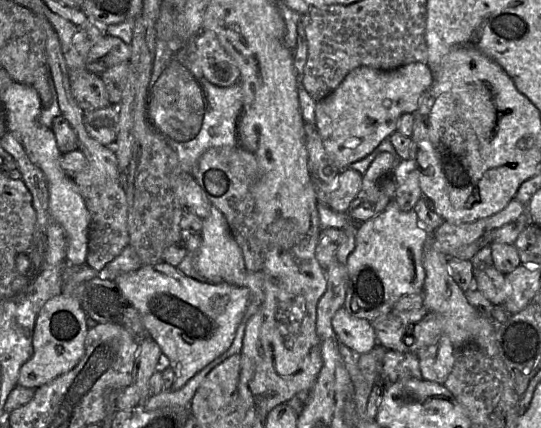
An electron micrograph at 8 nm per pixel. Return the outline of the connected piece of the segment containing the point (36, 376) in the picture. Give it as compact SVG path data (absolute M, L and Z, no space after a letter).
M92 267L68 268L62 281L62 292L49 299L40 310L33 332L33 355L19 372L18 386L39 388L73 369L85 353L85 339L96 322L80 306L83 284L96 274Z

